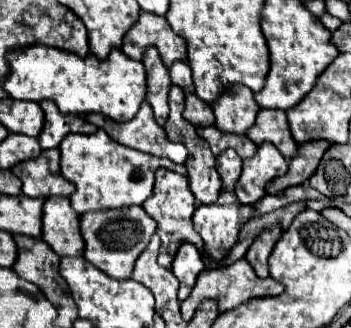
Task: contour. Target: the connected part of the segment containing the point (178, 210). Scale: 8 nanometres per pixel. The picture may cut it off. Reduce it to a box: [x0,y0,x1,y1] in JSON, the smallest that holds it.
[143,169,203,267]

